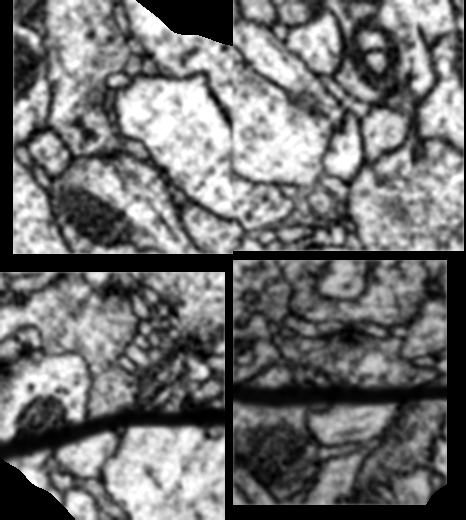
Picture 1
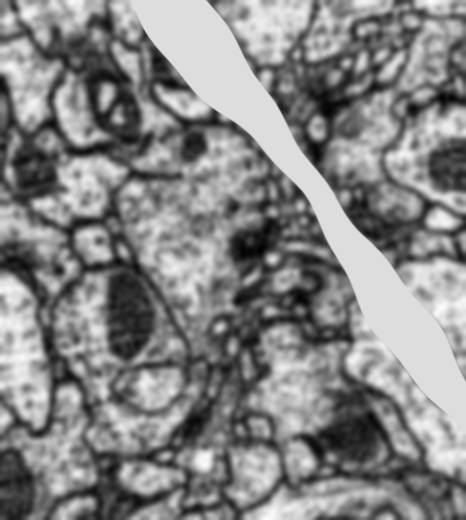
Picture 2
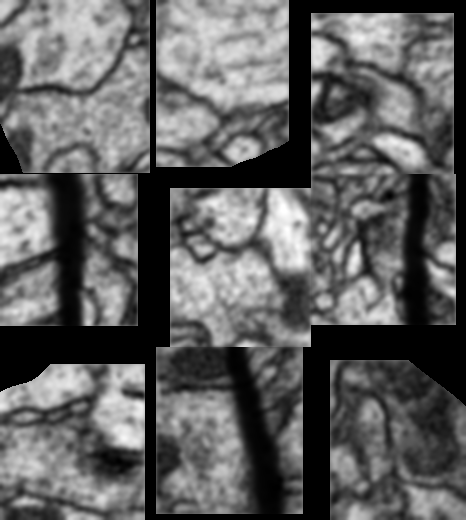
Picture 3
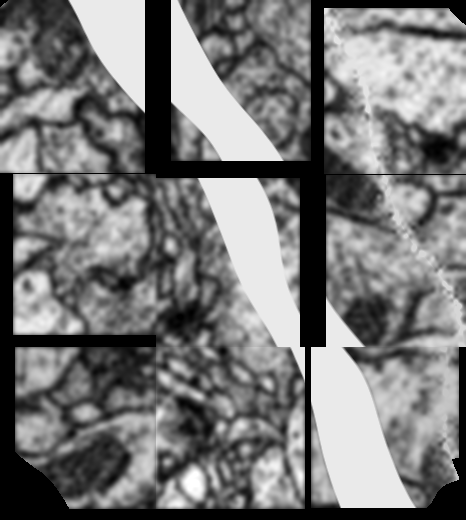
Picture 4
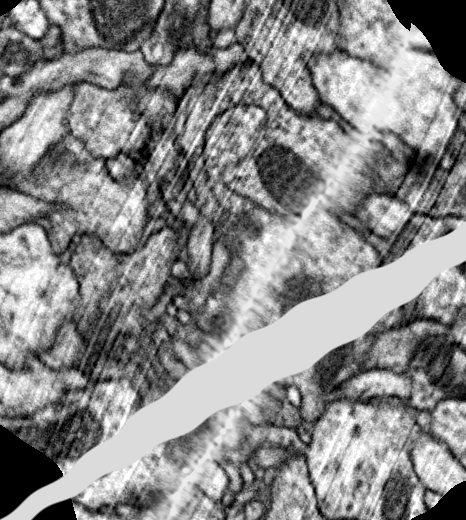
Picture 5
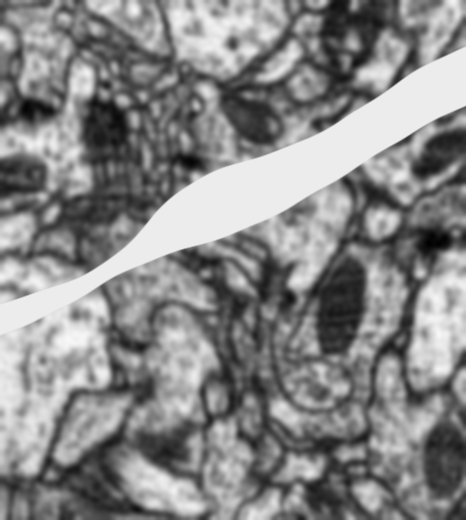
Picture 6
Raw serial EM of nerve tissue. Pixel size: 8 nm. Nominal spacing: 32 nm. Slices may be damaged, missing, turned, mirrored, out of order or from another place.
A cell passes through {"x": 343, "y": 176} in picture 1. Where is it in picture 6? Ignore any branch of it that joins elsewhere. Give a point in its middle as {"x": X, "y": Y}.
{"x": 272, "y": 70}

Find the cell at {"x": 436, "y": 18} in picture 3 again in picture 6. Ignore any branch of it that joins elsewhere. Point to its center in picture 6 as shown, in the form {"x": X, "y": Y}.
{"x": 382, "y": 222}

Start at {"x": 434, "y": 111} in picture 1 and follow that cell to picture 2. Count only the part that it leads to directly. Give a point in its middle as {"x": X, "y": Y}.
{"x": 80, "y": 190}

